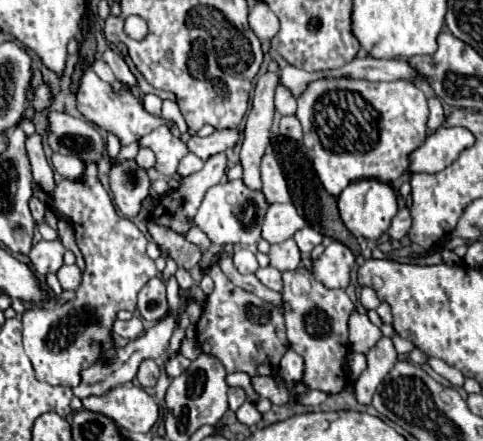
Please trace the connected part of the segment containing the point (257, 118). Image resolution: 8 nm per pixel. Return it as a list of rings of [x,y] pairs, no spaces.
[[[266,72],[258,78],[252,108],[246,116],[246,126],[242,132],[242,150],[240,150],[240,164],[242,164],[242,182],[250,190],[260,190],[260,160],[268,146],[270,126],[274,118],[274,90],[278,86],[280,74]]]

